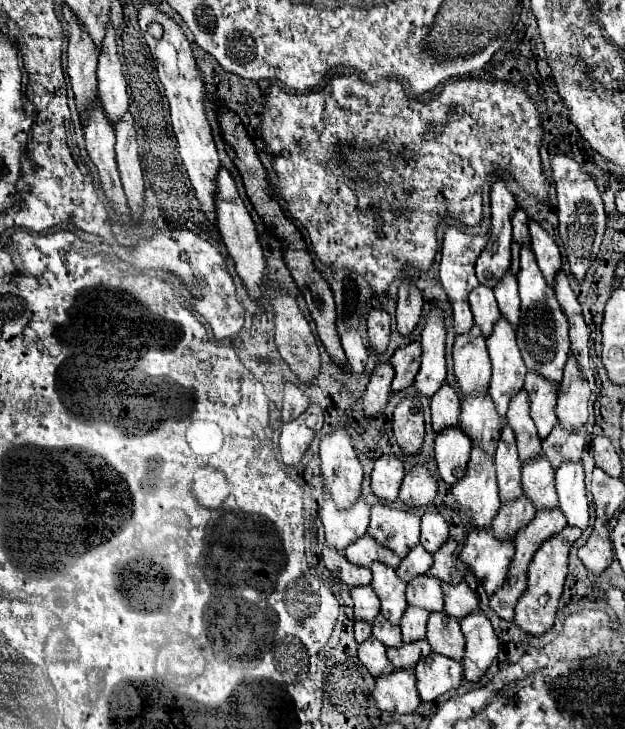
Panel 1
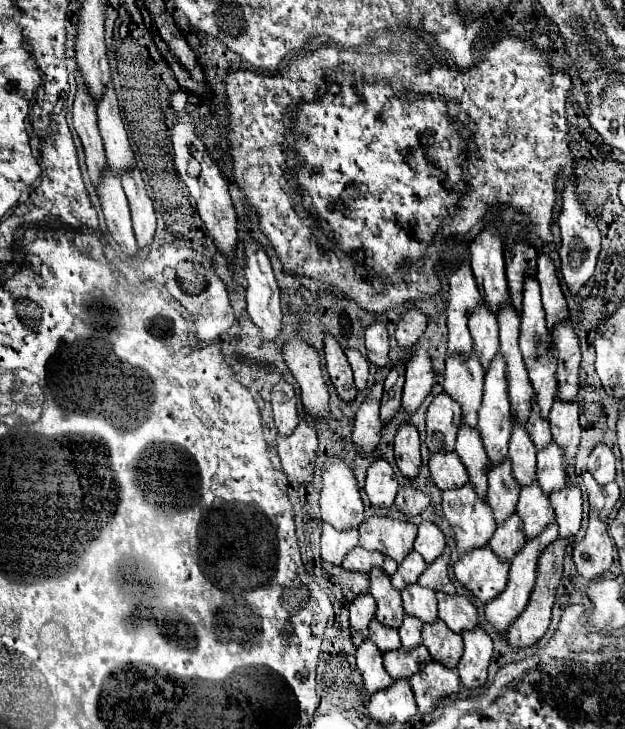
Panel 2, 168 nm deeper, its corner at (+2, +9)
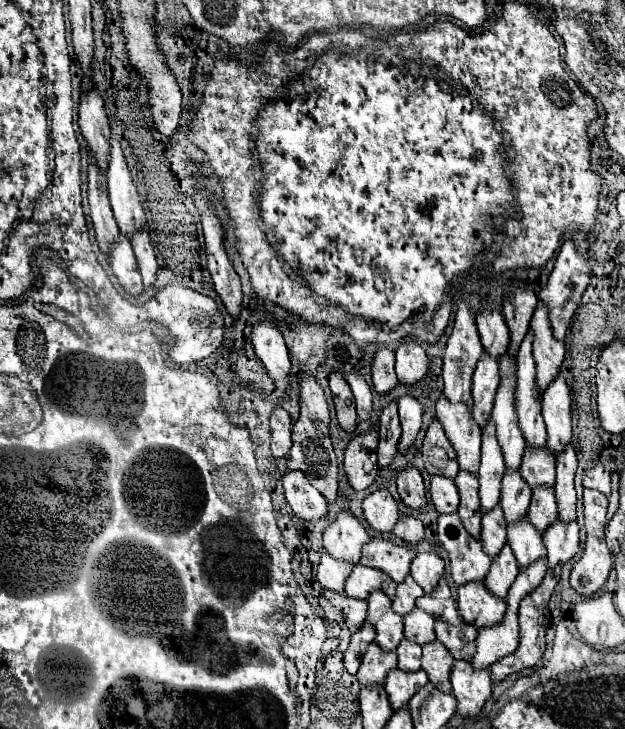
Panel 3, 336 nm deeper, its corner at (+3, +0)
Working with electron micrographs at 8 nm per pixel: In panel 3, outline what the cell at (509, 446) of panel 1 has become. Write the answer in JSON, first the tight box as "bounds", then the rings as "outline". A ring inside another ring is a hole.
{"bounds":[480,504,506,558],"outline":[[[496,504],[496,508],[492,508],[492,512],[486,512],[482,516],[482,534],[480,534],[482,546],[484,550],[490,554],[490,558],[494,558],[500,548],[506,542],[506,520],[504,520],[504,512],[500,512],[500,504]]]}

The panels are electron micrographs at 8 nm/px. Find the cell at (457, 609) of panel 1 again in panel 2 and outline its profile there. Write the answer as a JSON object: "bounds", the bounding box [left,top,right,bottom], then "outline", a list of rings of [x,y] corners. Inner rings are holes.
{"bounds":[437,593,477,633],"outline":[[[437,593],[439,619],[455,633],[471,631],[477,627],[477,609],[471,601],[461,595],[445,595]]]}

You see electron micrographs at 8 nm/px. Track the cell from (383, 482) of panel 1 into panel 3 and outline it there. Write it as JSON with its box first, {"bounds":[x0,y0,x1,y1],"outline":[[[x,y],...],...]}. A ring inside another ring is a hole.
{"bounds":[364,488,398,532],"outline":[[[386,488],[364,498],[364,518],[378,532],[390,532],[398,520],[398,506]]]}

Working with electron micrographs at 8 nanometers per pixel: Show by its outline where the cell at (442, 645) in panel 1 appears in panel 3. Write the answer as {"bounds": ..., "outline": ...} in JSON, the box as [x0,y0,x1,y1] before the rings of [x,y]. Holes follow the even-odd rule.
{"bounds":[422,640,454,692],"outline":[[[438,640],[422,644],[422,670],[428,674],[430,682],[440,692],[450,692],[450,670],[454,666],[454,656]]]}

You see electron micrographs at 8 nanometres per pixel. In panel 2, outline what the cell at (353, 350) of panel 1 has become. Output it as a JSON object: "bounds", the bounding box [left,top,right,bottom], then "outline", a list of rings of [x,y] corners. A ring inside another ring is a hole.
{"bounds":[345,349,369,391],"outline":[[[355,349],[345,351],[345,355],[347,355],[347,361],[349,361],[351,369],[353,369],[353,377],[355,377],[357,389],[365,391],[367,389],[367,381],[369,381],[369,363],[367,363],[367,359]]]}

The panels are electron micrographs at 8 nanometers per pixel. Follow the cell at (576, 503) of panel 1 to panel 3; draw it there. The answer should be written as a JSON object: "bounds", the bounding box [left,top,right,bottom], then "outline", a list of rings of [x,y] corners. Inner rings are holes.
{"bounds":[544,520,578,566],"outline":[[[556,520],[544,532],[544,544],[548,550],[548,566],[564,564],[578,552],[578,522]]]}

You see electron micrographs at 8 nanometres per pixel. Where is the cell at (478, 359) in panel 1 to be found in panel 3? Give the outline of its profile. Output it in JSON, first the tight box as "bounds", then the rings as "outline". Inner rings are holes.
{"bounds":[436,394,480,472],"outline":[[[444,394],[436,402],[436,418],[452,442],[460,470],[478,472],[480,464],[480,426],[466,404],[452,404]]]}

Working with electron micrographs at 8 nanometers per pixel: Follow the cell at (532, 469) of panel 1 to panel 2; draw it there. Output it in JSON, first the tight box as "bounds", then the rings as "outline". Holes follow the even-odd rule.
{"bounds":[515,483,555,539],"outline":[[[537,483],[521,489],[515,513],[523,521],[523,533],[527,539],[537,537],[547,525],[555,521],[549,497],[541,491],[541,487],[537,487]]]}

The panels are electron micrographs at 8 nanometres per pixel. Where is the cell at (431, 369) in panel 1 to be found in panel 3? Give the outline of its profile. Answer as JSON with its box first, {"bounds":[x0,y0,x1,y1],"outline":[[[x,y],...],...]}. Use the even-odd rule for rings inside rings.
{"bounds":[398,394,422,452],"outline":[[[406,394],[406,396],[398,398],[398,408],[400,408],[400,424],[402,424],[402,436],[400,436],[398,450],[406,452],[412,446],[412,442],[416,440],[416,434],[420,432],[422,404],[416,396]]]}

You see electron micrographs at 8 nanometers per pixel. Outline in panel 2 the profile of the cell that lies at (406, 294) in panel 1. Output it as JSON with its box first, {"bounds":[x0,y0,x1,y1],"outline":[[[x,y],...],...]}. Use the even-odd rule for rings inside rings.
{"bounds":[395,309,427,349],"outline":[[[415,309],[407,311],[405,315],[401,315],[399,323],[397,323],[397,331],[395,331],[395,339],[397,339],[397,345],[401,349],[411,349],[419,337],[423,335],[427,327],[427,317]]]}

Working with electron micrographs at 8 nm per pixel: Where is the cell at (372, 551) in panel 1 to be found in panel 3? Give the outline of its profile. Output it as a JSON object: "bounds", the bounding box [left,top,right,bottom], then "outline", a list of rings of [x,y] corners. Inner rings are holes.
{"bounds":[344,564,396,598],"outline":[[[356,564],[352,574],[346,580],[344,592],[352,598],[368,598],[368,594],[372,590],[382,590],[384,594],[388,594],[392,598],[396,592],[396,584],[386,572]]]}

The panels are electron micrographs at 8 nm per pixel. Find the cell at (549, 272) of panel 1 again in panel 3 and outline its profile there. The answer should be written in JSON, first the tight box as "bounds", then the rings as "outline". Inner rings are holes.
{"bounds":[530,302,564,390],"outline":[[[544,302],[538,304],[530,326],[534,330],[534,360],[536,360],[536,380],[540,390],[550,384],[552,376],[558,374],[558,368],[564,360],[564,342],[556,340],[550,326],[550,312]]]}

